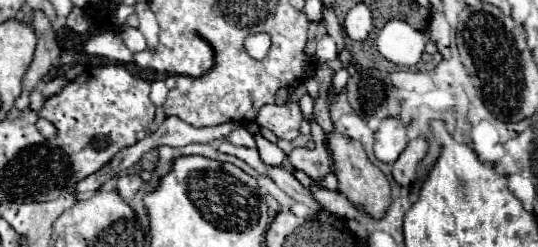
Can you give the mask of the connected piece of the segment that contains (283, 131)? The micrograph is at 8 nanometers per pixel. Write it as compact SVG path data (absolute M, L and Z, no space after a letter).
M296 82L290 86L290 102L286 106L276 106L276 104L268 104L268 106L262 106L258 116L252 120L252 124L258 124L262 128L268 128L272 130L278 138L284 138L284 140L294 140L300 132L300 122L302 122L302 112L298 108L298 100L300 96L306 94L306 88L304 88L304 82Z

